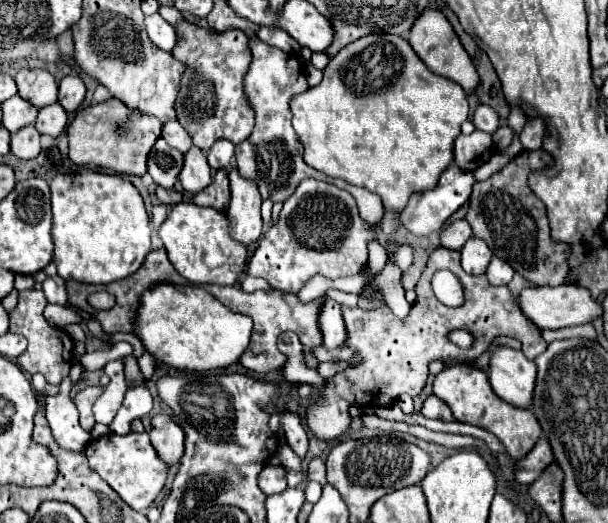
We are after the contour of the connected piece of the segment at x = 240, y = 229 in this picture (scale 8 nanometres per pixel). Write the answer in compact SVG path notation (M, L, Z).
M230 167L230 187L232 201L226 211L230 219L230 233L234 239L246 245L254 245L262 235L262 217L260 217L260 191L252 179L246 179L238 173L238 167Z

